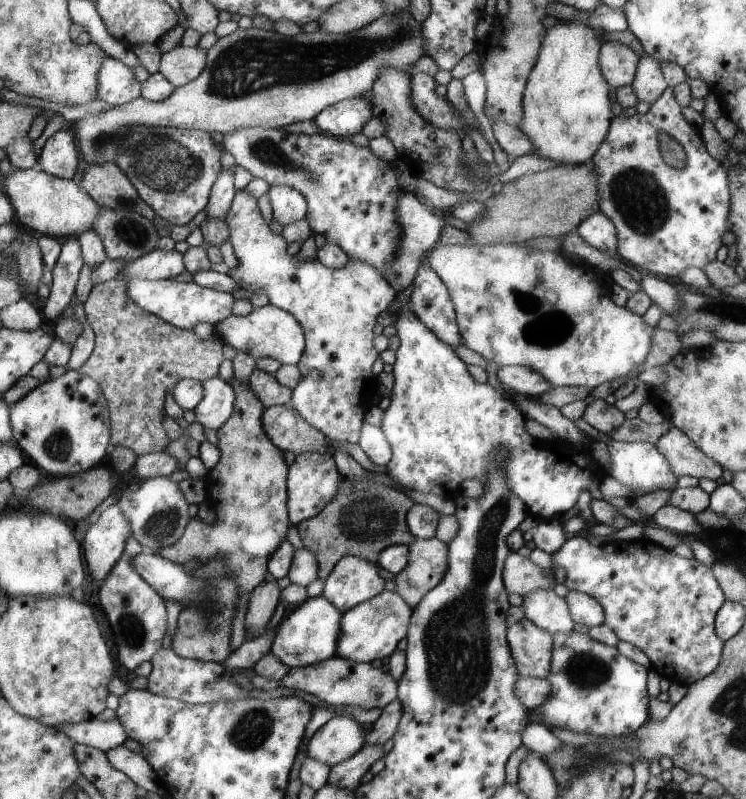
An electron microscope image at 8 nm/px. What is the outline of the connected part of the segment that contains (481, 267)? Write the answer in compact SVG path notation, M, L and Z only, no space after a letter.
M497 242L496 244L485 244L484 246L455 244L455 245L443 245L437 244L431 250L431 256L429 256L429 264L435 268L437 275L440 276L441 282L448 290L448 294L452 298L452 304L456 312L456 323L459 324L460 336L463 340L463 345L473 352L479 354L487 362L491 361L497 364L499 367L505 366L525 366L533 372L537 372L545 382L549 382L549 386L563 387L573 386L581 388L593 388L601 385L604 382L610 382L621 376L625 376L627 373L637 370L647 352L649 352L649 346L651 346L651 334L655 327L647 326L643 322L643 316L634 314L627 308L615 306L611 300L607 304L607 294L603 294L603 288L595 282L595 276L591 274L593 269L590 267L587 270L587 276L585 276L585 270L583 268L577 268L577 266L571 266L569 262L565 262L565 258L561 256L561 251L557 252L545 252L541 250L535 250L531 247L526 248L524 242Z

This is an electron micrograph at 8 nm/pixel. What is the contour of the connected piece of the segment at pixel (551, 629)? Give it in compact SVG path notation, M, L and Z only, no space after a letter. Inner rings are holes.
M549 588L527 592L522 598L521 607L527 620L551 635L577 628L564 598L560 598Z

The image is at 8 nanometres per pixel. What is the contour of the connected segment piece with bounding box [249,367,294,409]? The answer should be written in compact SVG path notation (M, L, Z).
M255 368L255 372L249 378L255 394L259 394L261 402L269 409L271 406L287 404L290 405L293 399L294 390L287 389L279 382L275 375Z

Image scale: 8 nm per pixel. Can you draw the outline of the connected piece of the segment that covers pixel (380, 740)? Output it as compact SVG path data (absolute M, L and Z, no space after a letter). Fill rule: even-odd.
M401 698L393 700L385 709L382 715L373 723L373 728L367 731L365 738L365 746L373 744L373 746L383 746L385 742L394 739L401 720L403 720L405 710L403 710L403 702Z

